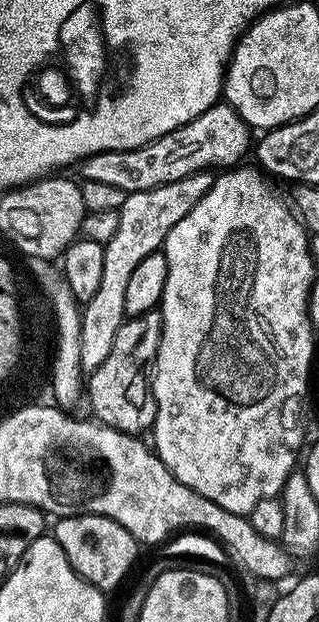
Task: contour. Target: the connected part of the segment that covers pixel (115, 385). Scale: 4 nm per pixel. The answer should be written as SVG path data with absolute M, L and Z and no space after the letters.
M153 312L143 314L140 318L128 318L123 328L118 332L114 340L114 348L110 348L110 356L106 356L99 363L101 366L96 371L91 371L90 377L86 382L86 398L92 401L92 410L95 421L101 426L108 426L112 430L117 430L123 434L133 436L144 436L144 433L151 431L156 424L158 416L158 404L152 391L152 380L150 375L153 373L158 356L160 341L164 335L164 316L163 313Z

